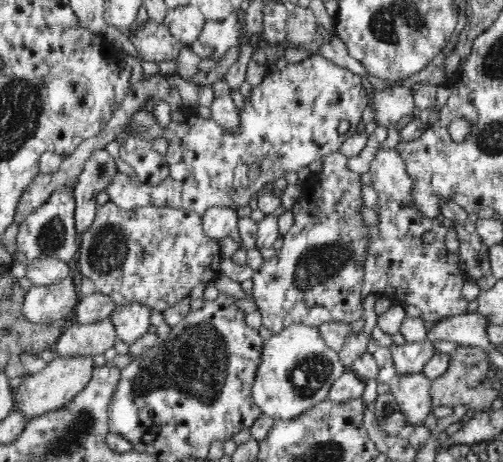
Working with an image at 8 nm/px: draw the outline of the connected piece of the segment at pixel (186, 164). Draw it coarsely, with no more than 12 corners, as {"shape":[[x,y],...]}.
{"shape":[[320,55],[267,69],[238,130],[139,108],[113,139],[166,140],[157,185],[123,209],[244,208],[339,152],[367,84]]}

